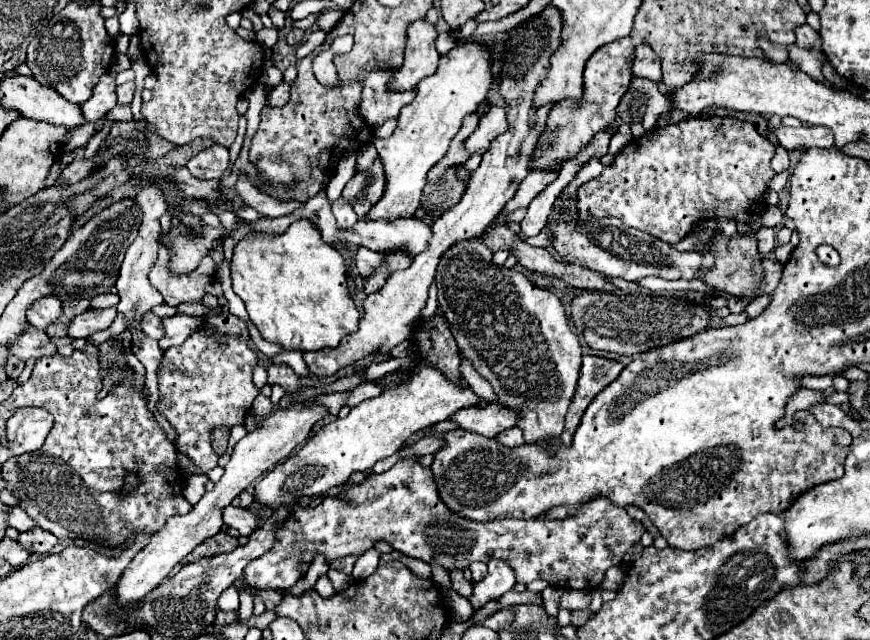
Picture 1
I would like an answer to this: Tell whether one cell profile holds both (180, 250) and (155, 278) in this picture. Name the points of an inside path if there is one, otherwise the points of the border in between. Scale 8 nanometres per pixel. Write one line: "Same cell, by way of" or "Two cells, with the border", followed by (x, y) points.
Two cells, with the border (165, 246), (170, 250), (170, 261), (167, 262), (167, 268), (170, 268), (170, 271), (173, 274), (175, 274), (175, 276), (184, 276), (186, 274)

